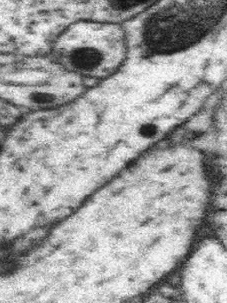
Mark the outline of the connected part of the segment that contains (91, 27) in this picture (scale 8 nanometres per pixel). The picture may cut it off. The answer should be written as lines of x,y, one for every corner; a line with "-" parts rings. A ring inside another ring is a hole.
78,21
70,25
58,37
52,53
67,71
78,73
82,77
98,77
104,79
112,75
126,57
126,35
121,24

